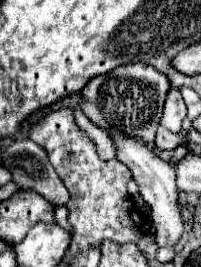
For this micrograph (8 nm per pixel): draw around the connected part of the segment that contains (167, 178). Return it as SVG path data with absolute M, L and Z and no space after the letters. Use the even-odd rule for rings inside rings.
M81 97L79 107L81 107L81 111L85 113L85 117L87 117L95 127L103 129L103 131L111 137L111 141L113 141L113 145L115 145L115 149L117 149L117 155L115 155L115 157L131 169L133 179L135 179L135 183L137 183L137 187L139 187L139 193L141 193L143 201L145 201L147 205L151 205L151 217L149 217L149 219L151 219L151 225L153 225L153 233L155 233L155 237L157 237L157 245L159 245L159 247L175 247L177 241L179 241L181 235L183 235L183 219L181 219L181 207L179 207L181 203L179 203L179 191L177 191L177 185L175 185L175 167L173 167L169 161L163 161L163 159L153 151L153 147L149 147L149 145L145 145L145 143L141 143L141 141L135 141L135 139L127 137L125 133L113 129L113 127L103 119L103 115L101 115L101 111L99 111L99 107L97 107L95 103L91 103L91 101L87 101L87 99Z

